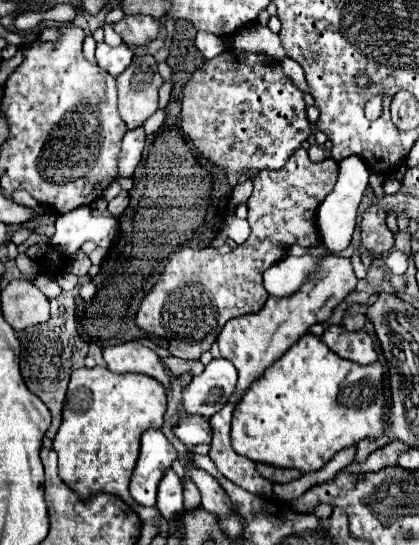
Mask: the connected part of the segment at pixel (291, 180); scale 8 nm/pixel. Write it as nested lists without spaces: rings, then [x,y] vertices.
[[[305,148],[295,150],[287,164],[279,170],[261,170],[253,180],[255,188],[249,206],[251,236],[237,246],[231,254],[219,254],[217,248],[199,248],[197,256],[183,260],[173,274],[173,256],[167,260],[159,282],[143,298],[135,322],[143,332],[163,336],[169,342],[169,352],[183,360],[197,360],[211,348],[223,326],[239,316],[255,314],[269,298],[263,288],[263,272],[287,256],[289,246],[297,243],[303,247],[319,240],[315,226],[317,204],[333,190],[339,164],[331,158],[311,162]]]

